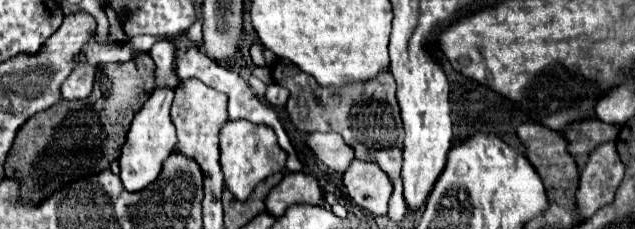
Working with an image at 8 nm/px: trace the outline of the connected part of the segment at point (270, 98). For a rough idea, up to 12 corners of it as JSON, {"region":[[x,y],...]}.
{"region":[[277,84],[267,86],[265,100],[271,106],[285,106],[289,92]]}

